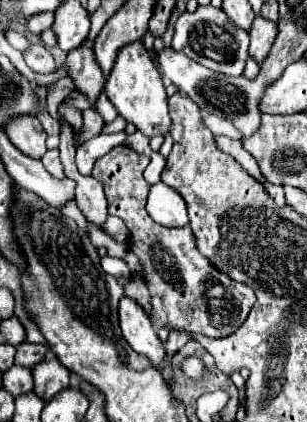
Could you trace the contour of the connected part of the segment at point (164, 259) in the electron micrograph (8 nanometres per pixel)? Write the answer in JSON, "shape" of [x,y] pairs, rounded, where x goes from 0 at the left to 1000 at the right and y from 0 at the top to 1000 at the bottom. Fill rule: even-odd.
{"shape":[[[384,344],[313,382],[300,419],[339,438],[352,505],[410,528],[423,547],[423,590],[436,604],[450,604],[476,637],[476,675],[495,699],[495,770],[502,780],[541,775],[554,784],[593,780],[658,789],[684,803],[743,799],[801,761],[834,699],[821,680],[756,666],[736,647],[710,642],[638,590],[619,533],[541,543],[495,524],[495,514],[476,505],[489,438],[463,419],[482,386],[489,372],[430,358],[417,344]]]}

